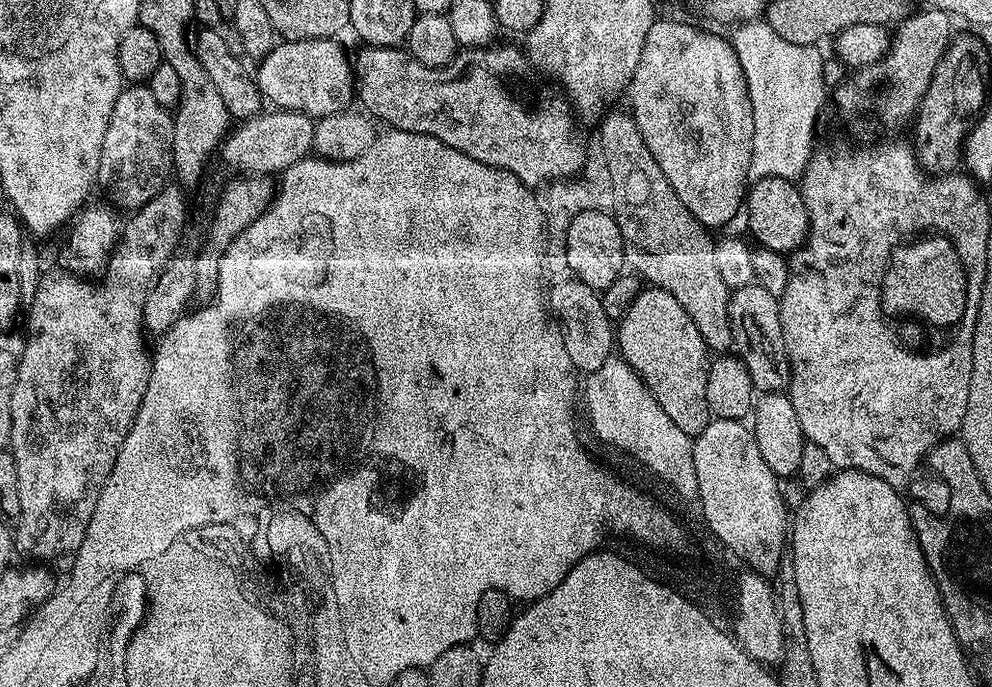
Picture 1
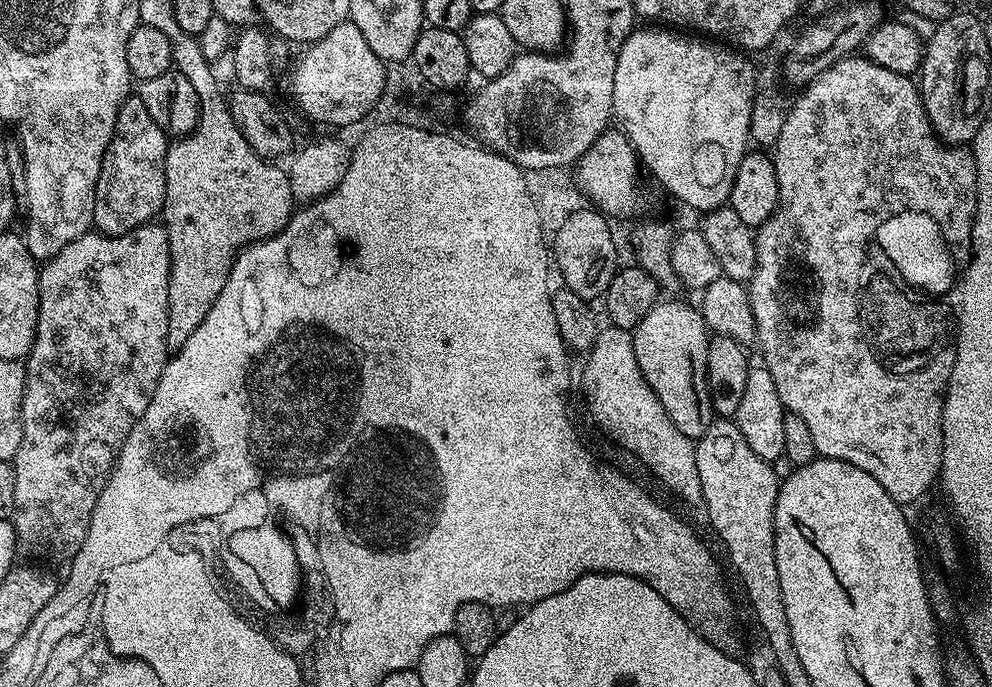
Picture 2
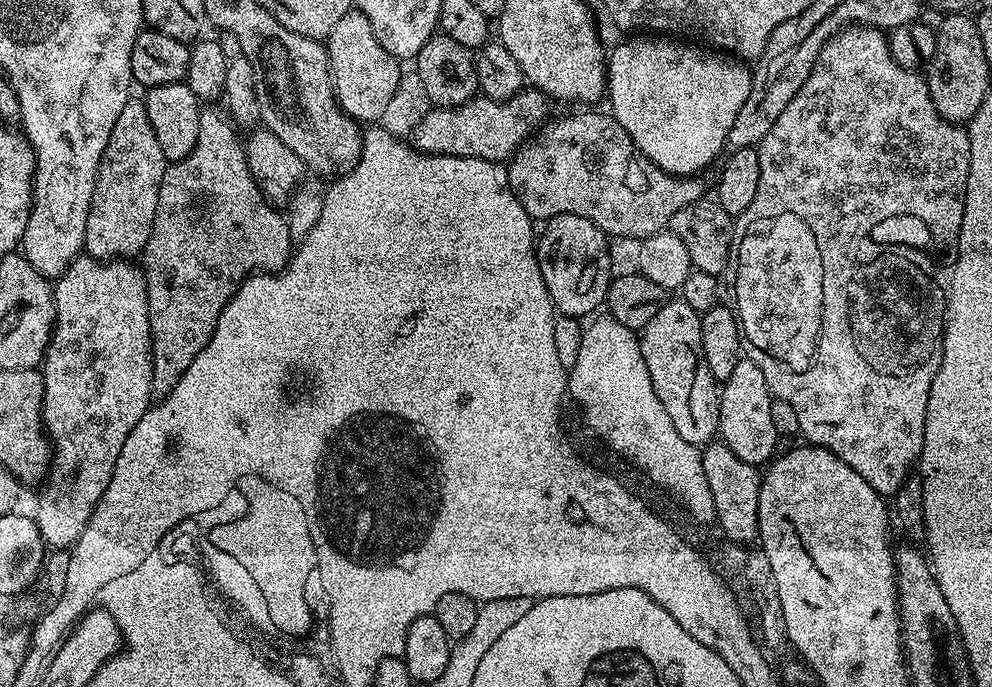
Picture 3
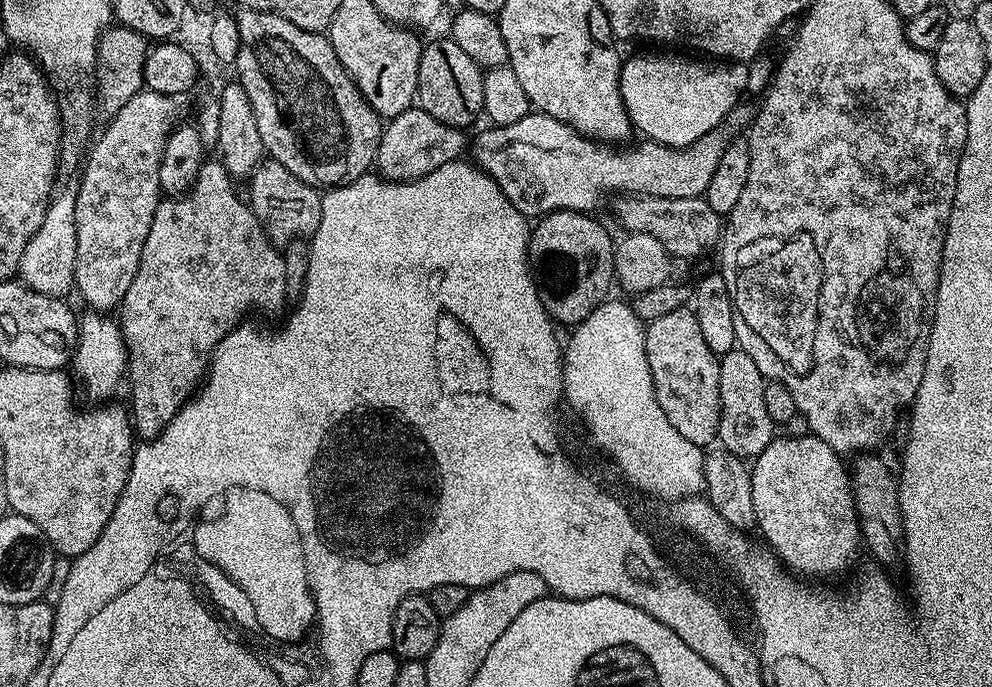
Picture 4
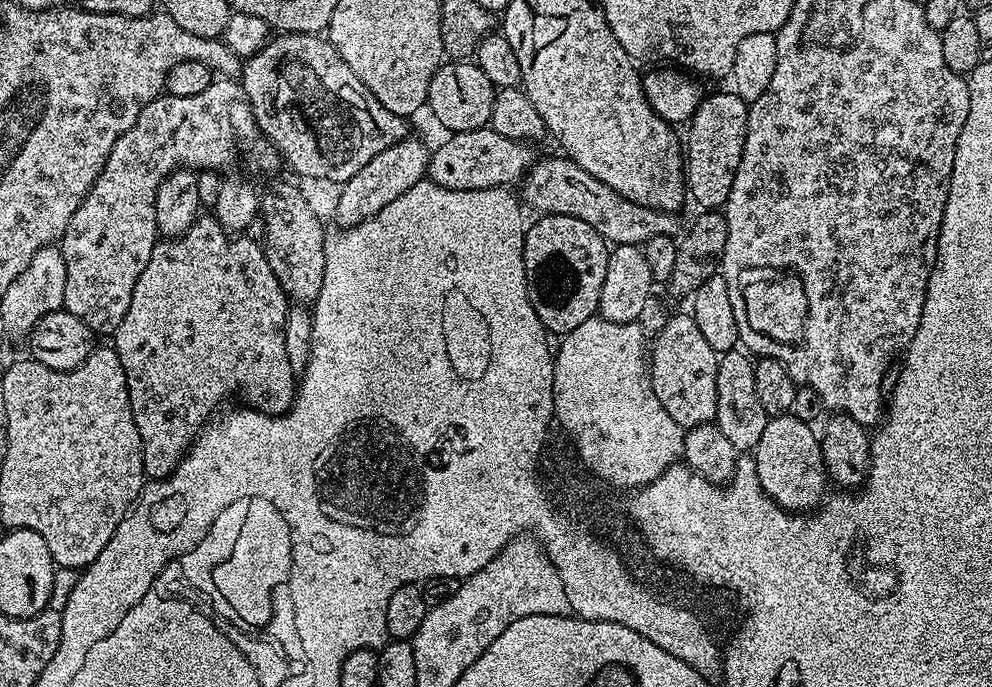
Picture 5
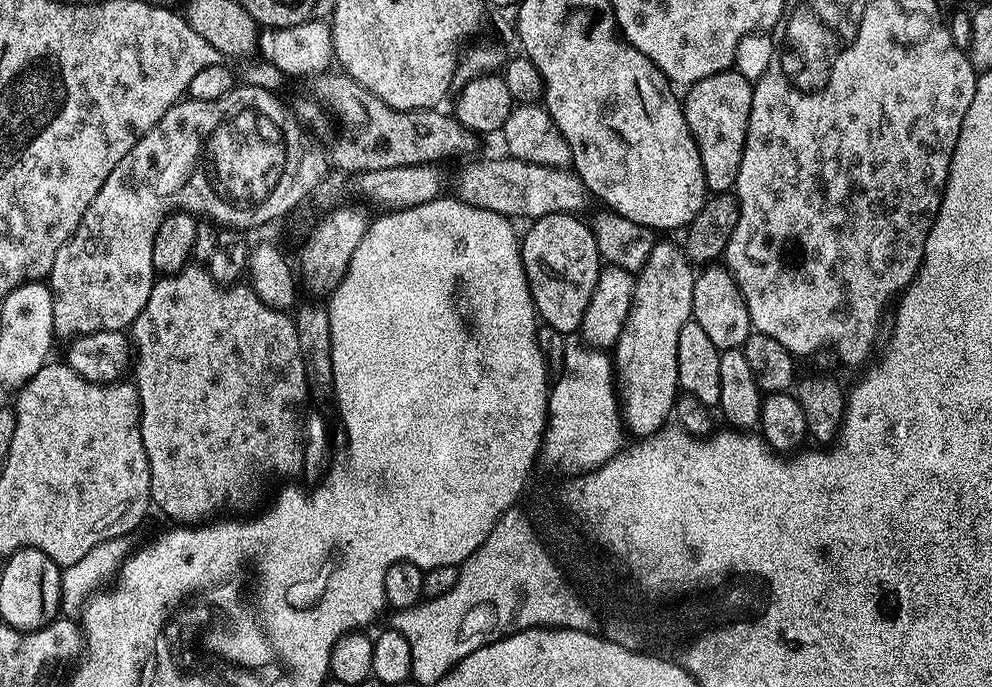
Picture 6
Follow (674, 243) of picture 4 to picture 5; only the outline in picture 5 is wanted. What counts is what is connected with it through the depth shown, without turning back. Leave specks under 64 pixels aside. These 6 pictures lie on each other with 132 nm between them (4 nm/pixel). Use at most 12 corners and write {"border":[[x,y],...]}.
{"border":[[557,154],[522,181],[537,213],[582,218],[609,245],[681,231]]}

